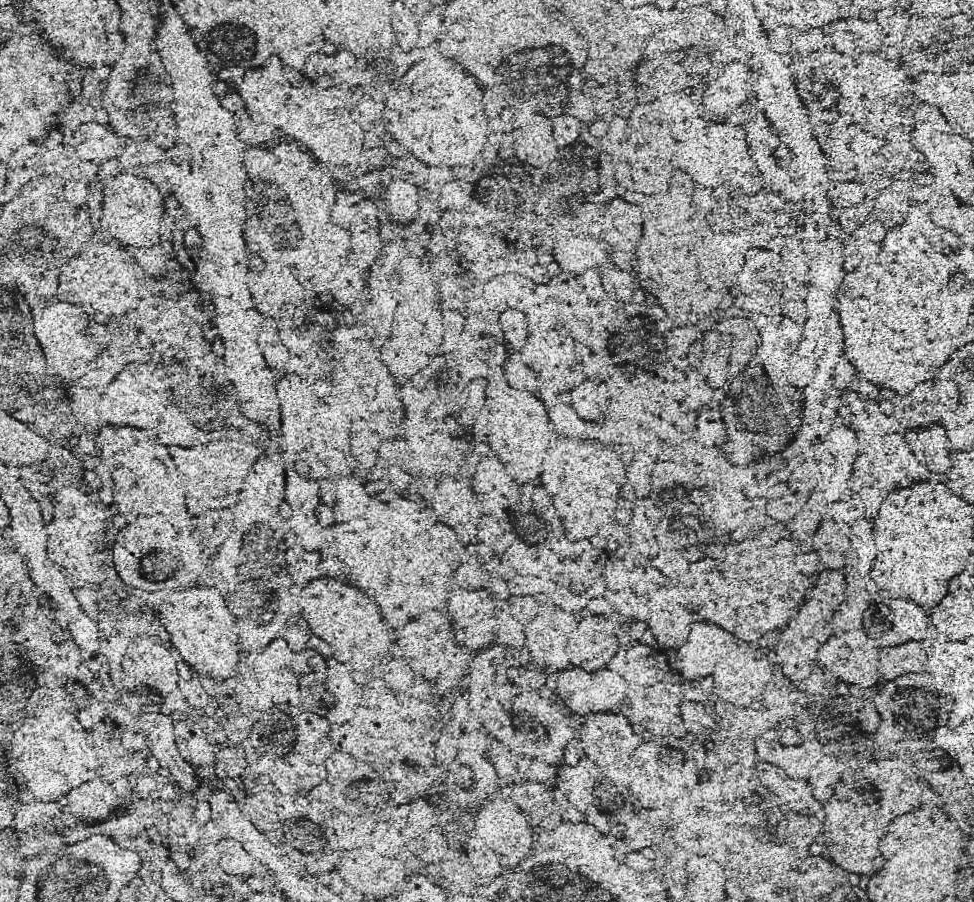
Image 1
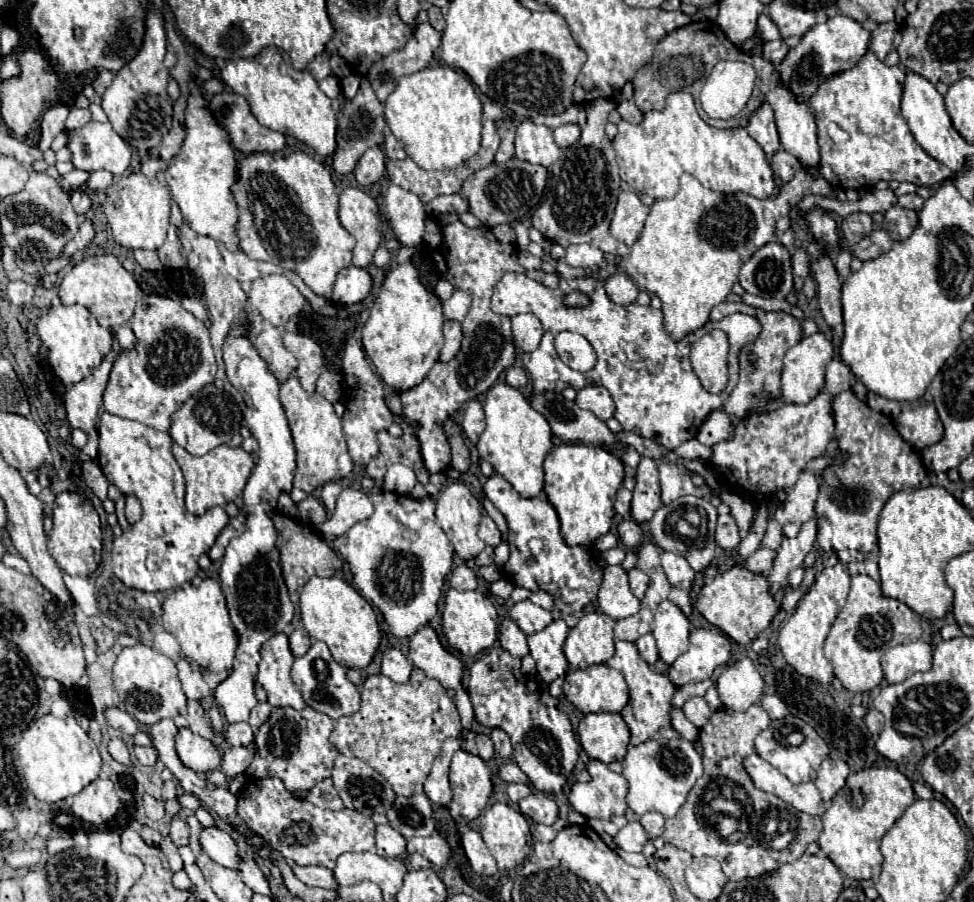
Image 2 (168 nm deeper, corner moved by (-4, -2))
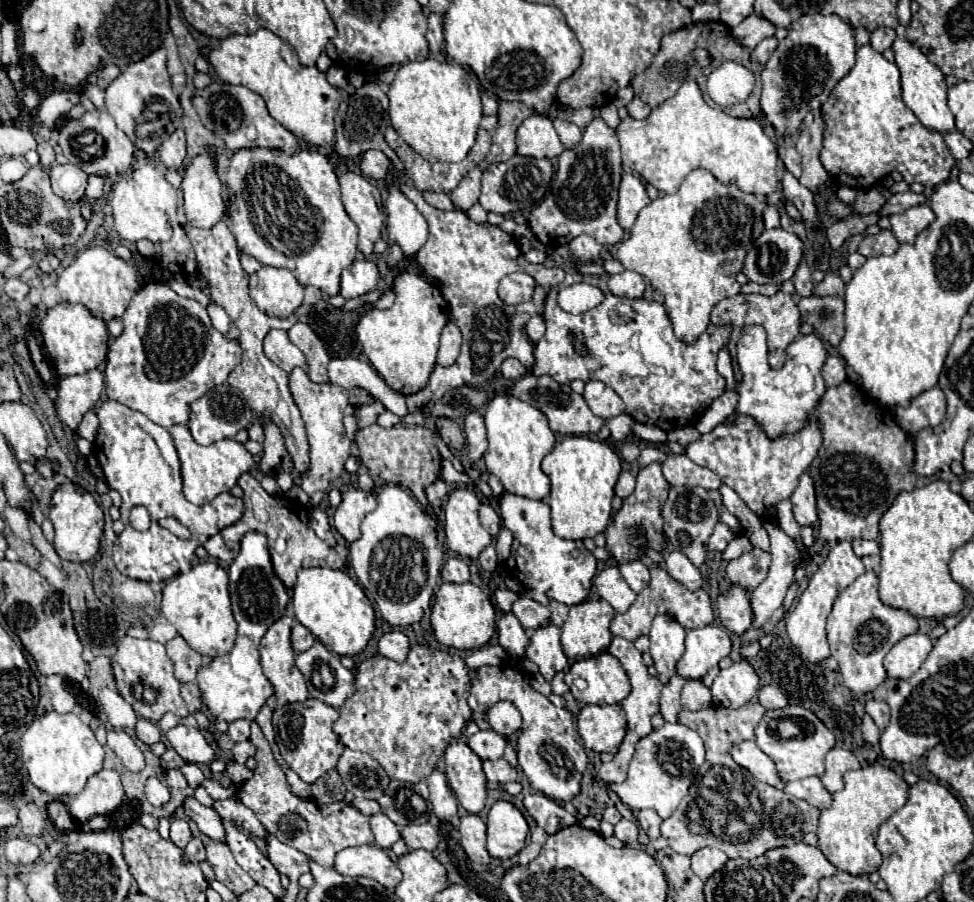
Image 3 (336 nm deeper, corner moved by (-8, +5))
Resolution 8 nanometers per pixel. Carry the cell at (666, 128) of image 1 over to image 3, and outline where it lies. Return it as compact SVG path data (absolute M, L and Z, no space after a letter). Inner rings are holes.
M687 80L673 98L665 100L645 120L635 120L631 116L621 120L621 124L617 128L617 136L619 136L621 152L623 152L623 166L629 168L631 172L643 176L645 182L649 182L663 194L675 194L679 190L681 182L685 180L685 176L695 168L705 168L707 172L717 176L717 180L721 180L723 184L735 184L743 192L757 194L757 196L767 196L767 194L775 192L775 188L779 184L777 148L767 138L761 124L755 118L731 118L723 110L715 110L715 108L707 106L697 82L693 82L693 80Z

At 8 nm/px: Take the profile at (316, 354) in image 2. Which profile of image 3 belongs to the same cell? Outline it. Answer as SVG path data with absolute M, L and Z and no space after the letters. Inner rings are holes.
M297 322L289 330L289 340L305 354L307 358L307 374L313 382L329 382L327 364L329 354L324 342L309 328L307 323Z

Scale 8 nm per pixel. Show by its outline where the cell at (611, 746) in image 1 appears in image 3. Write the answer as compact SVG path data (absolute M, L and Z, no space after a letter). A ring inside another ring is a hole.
M587 704L577 716L577 730L585 748L593 752L617 752L627 730L625 712L619 704Z

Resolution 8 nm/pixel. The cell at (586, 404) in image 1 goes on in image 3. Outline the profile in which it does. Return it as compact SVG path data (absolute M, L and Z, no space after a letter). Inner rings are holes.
M591 380L585 384L583 398L587 406L593 410L593 414L603 420L613 418L625 410L623 400L617 396L617 392L613 392L613 388L609 388L599 380Z

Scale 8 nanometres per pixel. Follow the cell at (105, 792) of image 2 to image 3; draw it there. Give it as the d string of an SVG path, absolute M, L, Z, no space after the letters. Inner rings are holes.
M101 770L89 778L87 786L71 800L69 812L73 808L73 818L79 822L89 820L91 816L111 814L123 802L123 786L115 770Z

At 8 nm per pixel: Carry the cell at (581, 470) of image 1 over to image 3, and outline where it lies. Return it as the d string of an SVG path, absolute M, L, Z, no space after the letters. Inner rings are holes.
M567 436L543 458L541 468L551 480L549 506L555 534L567 540L583 540L605 532L611 520L613 488L621 474L619 456L597 438Z

